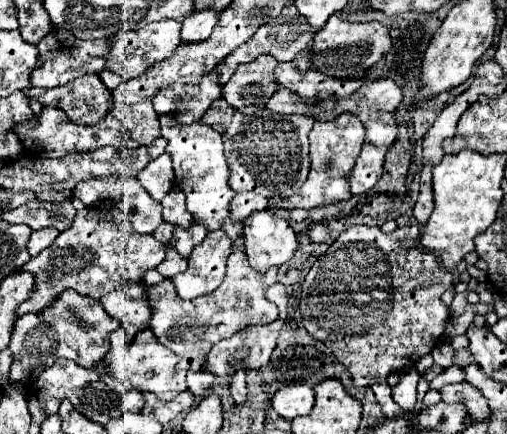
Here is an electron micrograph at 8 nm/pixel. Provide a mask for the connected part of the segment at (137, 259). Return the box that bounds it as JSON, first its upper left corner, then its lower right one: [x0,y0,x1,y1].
[17,207,165,315]

